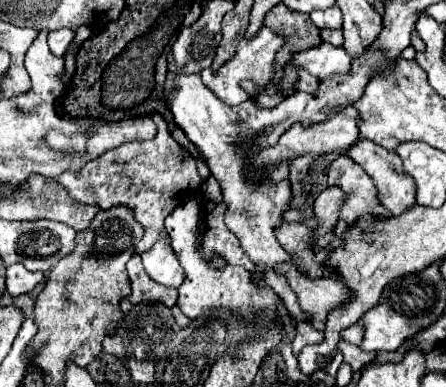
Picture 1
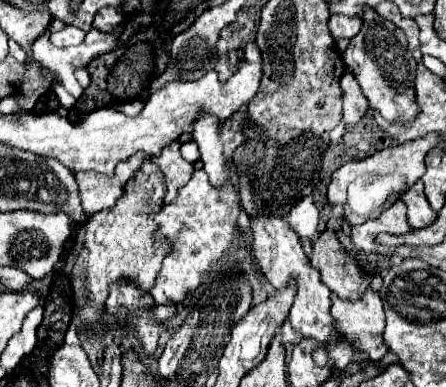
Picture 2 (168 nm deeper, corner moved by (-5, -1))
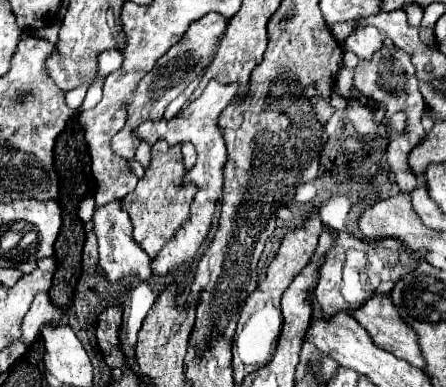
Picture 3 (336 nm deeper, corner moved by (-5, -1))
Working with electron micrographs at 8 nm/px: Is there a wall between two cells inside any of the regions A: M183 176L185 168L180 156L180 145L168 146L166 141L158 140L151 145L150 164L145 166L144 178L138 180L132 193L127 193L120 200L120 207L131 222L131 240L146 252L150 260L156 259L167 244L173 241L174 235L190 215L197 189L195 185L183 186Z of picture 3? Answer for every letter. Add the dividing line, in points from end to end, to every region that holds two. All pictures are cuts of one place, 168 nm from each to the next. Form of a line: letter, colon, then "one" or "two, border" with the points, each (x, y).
A: one

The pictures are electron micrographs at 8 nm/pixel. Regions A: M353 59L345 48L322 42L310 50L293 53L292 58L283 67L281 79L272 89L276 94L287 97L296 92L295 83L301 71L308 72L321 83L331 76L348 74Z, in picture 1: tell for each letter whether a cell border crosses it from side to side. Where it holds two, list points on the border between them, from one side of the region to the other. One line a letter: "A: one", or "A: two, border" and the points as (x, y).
A: one

